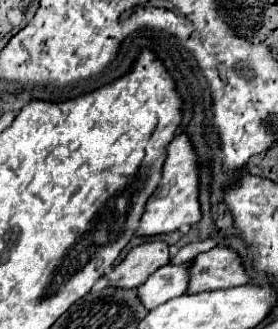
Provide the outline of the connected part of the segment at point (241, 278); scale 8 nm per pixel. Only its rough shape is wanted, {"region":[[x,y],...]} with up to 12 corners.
{"region":[[215,247],[195,257],[187,293],[245,285],[239,253]]}

